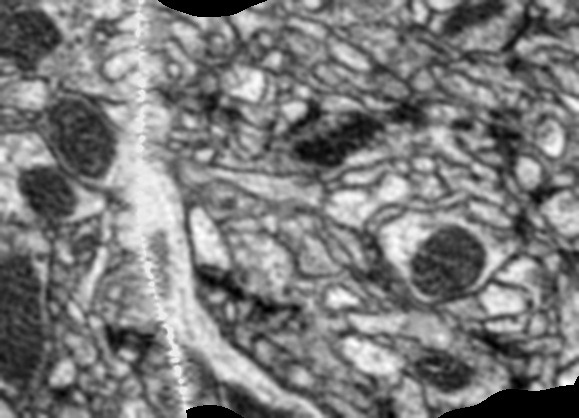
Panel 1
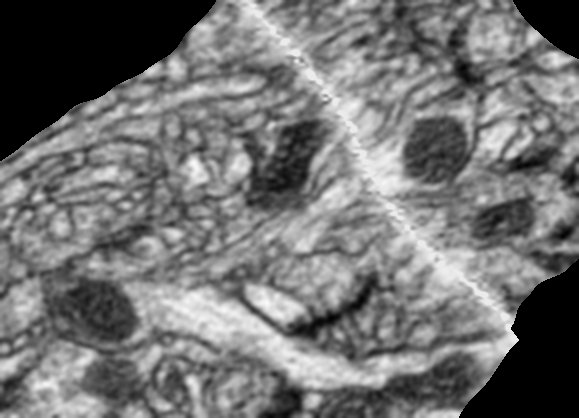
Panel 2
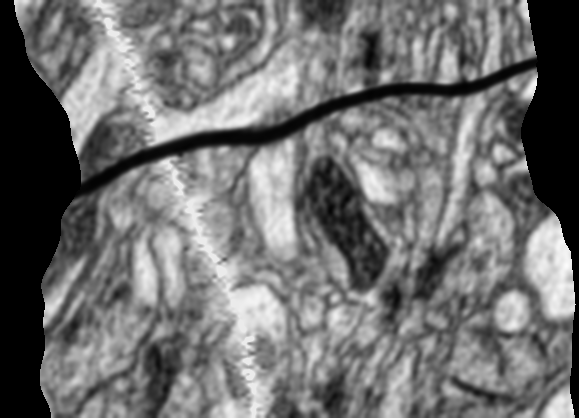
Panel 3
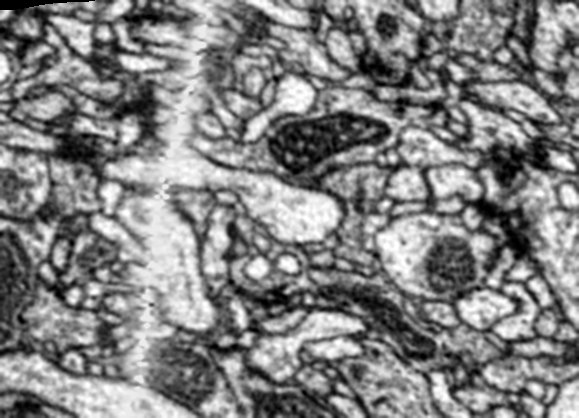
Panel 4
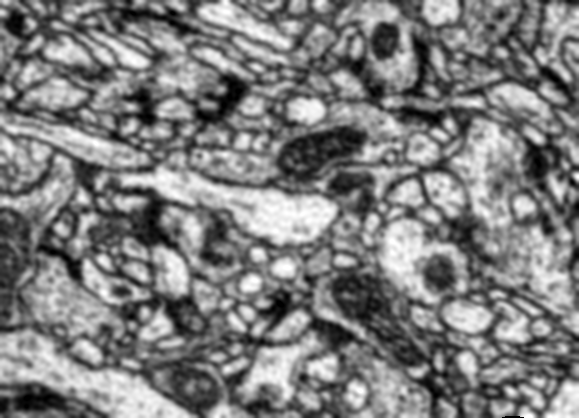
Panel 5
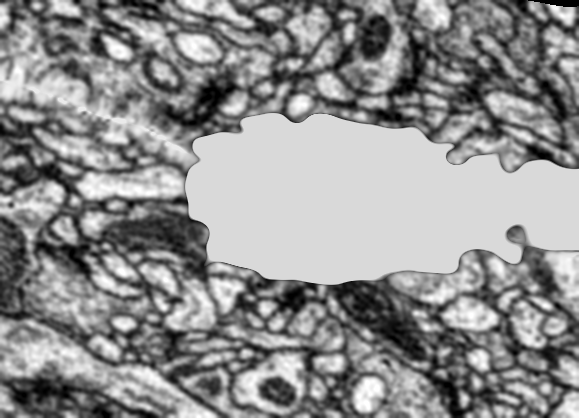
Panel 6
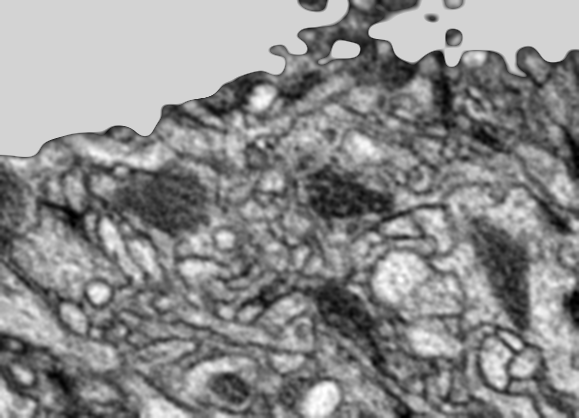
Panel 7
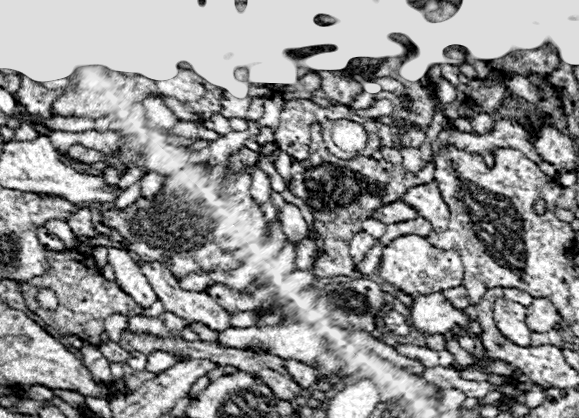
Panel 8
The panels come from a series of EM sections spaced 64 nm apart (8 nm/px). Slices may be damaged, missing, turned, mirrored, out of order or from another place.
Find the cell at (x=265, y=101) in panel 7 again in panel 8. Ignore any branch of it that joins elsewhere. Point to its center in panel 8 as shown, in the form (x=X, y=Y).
(x=235, y=105)

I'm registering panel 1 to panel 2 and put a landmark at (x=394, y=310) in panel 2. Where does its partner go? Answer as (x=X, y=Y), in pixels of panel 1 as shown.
(x=288, y=339)

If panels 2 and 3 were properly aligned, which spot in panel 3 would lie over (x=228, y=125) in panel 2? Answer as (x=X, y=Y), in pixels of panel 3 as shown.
(x=416, y=201)

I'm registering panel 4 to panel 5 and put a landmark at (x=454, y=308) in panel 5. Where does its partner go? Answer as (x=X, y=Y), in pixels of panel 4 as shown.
(x=462, y=299)

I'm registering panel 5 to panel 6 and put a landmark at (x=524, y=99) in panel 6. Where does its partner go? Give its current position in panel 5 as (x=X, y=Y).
(x=529, y=90)

